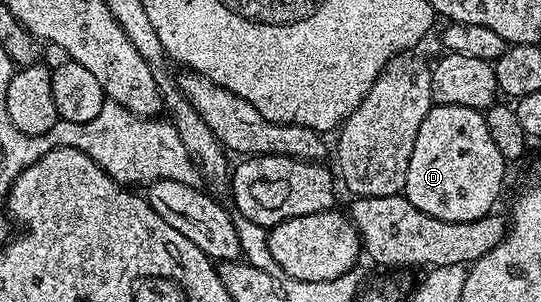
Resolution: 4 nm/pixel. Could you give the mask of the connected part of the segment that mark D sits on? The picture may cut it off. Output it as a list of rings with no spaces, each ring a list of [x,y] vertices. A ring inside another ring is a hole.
[[[434,104],[416,134],[404,195],[418,210],[433,218],[444,222],[472,222],[495,211],[494,203],[506,180],[506,168],[508,161],[502,157],[500,150],[496,150],[496,142],[492,142],[492,134],[488,134],[486,117],[479,109]]]

